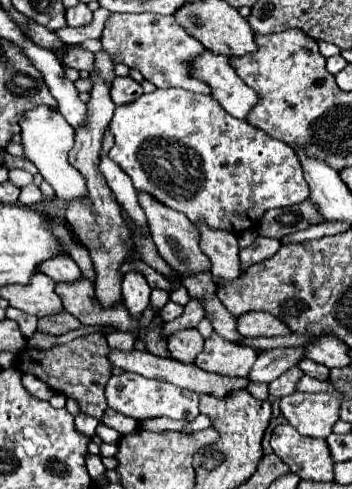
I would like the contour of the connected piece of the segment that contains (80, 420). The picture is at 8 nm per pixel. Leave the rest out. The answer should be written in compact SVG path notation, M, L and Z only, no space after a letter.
M78 413L78 415L74 417L74 423L76 423L76 429L78 429L82 435L94 437L94 431L96 431L96 427L98 427L98 421L96 421L94 417L88 417L88 415L84 415L84 413Z

